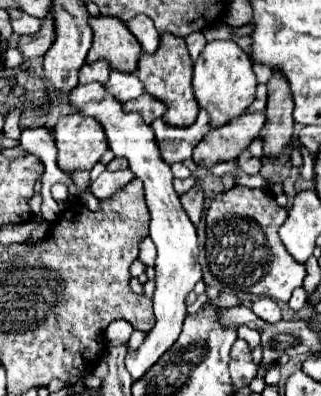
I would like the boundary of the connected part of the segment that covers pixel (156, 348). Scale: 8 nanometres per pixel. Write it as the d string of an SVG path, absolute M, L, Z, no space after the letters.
M98 82L90 84L80 84L70 92L70 102L76 106L84 116L94 116L106 136L108 136L108 146L118 158L128 160L128 168L134 172L136 178L144 182L144 194L146 194L146 204L150 210L150 238L154 240L158 248L158 258L156 258L156 290L154 290L154 314L156 314L156 324L154 330L148 332L144 344L136 352L128 352L125 356L126 370L130 372L132 380L140 380L146 370L152 368L152 364L158 362L158 358L178 340L182 332L182 320L186 318L186 296L192 292L196 282L202 280L202 268L198 262L198 240L196 240L196 230L182 210L182 204L178 200L178 194L172 188L172 172L170 166L162 160L154 132L150 126L144 124L142 116L136 112L126 112L122 108L122 102L114 100L108 92L104 92L104 86Z

